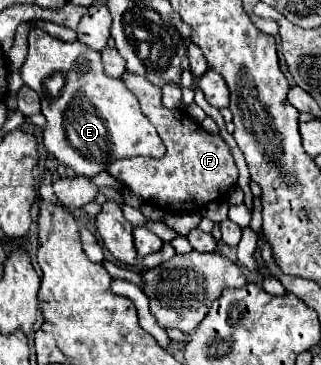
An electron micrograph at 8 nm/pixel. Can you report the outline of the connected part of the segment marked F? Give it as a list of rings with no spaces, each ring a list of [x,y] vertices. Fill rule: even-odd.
[[[125,73],[121,79],[133,91],[133,95],[137,95],[143,115],[155,125],[159,137],[167,147],[167,153],[161,159],[151,157],[119,159],[111,163],[107,173],[119,179],[133,193],[141,195],[147,203],[165,211],[173,209],[201,211],[207,203],[223,199],[231,191],[231,187],[235,187],[239,173],[231,149],[221,139],[221,135],[207,133],[181,109],[173,111],[165,109],[161,103],[161,89],[151,85],[147,79],[131,73]]]

